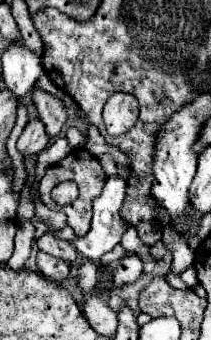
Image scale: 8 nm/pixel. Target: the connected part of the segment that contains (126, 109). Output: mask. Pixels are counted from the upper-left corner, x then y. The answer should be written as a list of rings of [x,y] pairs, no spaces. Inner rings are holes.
[[[115,93],[105,103],[103,121],[111,135],[121,135],[129,127],[133,127],[133,121],[137,121],[137,103],[125,93]]]

